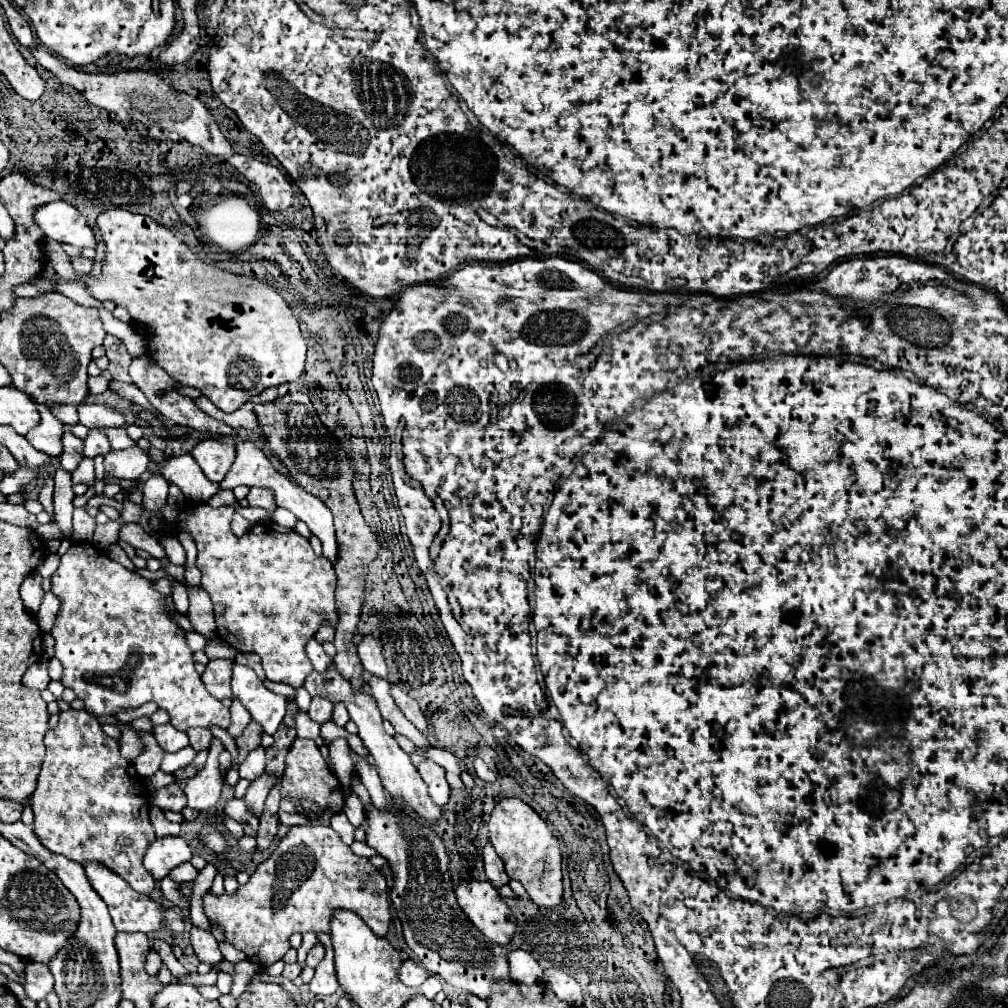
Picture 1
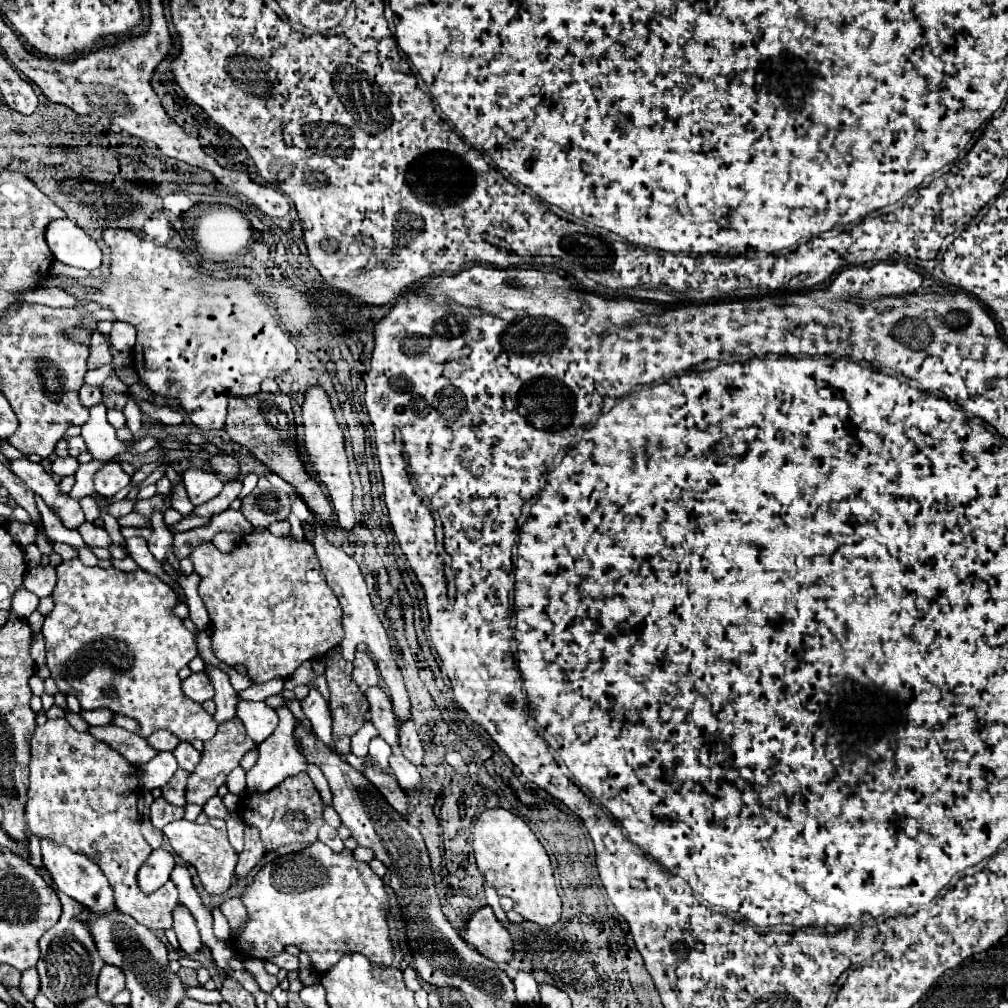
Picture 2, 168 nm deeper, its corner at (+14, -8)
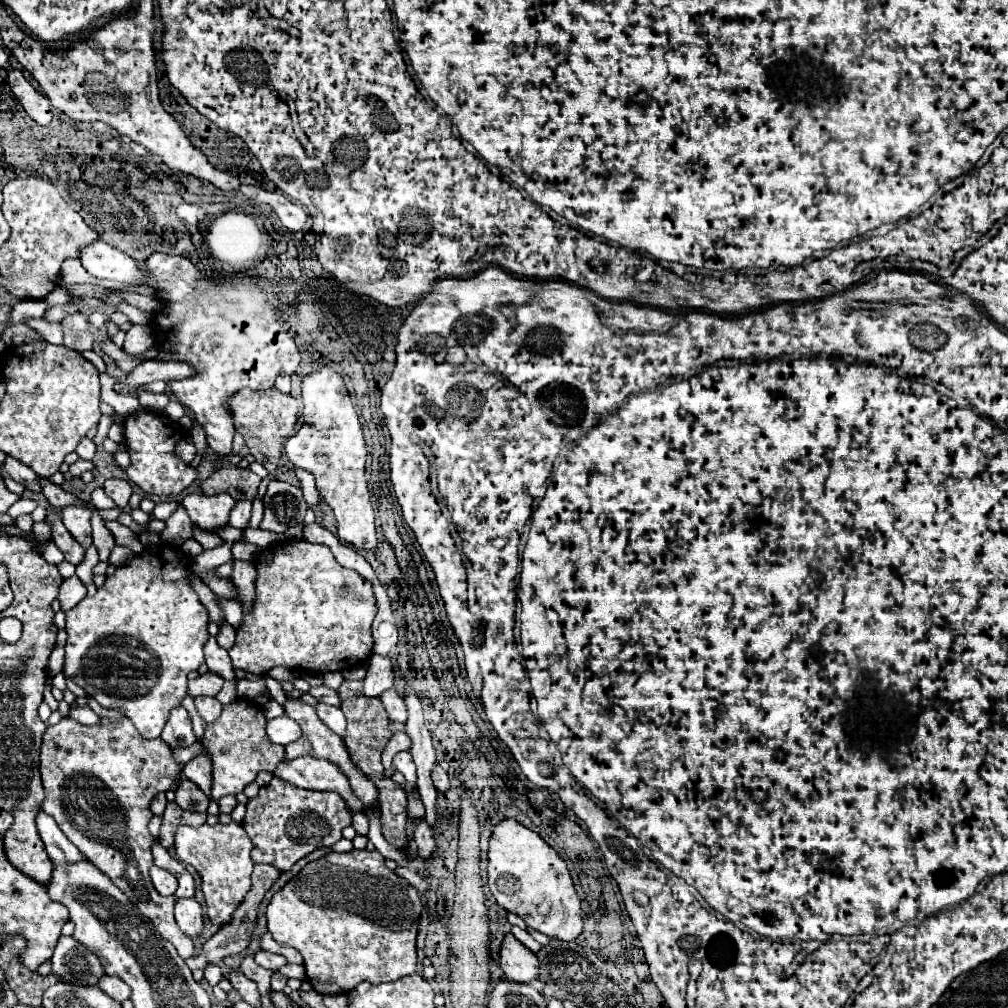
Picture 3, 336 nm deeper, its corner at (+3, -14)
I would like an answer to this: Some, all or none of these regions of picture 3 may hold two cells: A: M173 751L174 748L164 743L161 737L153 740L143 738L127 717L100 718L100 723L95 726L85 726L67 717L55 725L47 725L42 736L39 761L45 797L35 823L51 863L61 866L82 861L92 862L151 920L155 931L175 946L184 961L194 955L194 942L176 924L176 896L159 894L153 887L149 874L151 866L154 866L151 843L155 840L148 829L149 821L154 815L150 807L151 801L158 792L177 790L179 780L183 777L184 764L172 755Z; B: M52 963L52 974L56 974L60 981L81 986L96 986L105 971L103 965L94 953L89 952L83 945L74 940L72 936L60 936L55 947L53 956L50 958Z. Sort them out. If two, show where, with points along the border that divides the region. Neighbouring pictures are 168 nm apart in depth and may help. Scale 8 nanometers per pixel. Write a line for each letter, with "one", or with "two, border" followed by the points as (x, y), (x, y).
A: two, border (39, 809), (44, 810), (52, 817), (58, 828), (86, 860)
B: one

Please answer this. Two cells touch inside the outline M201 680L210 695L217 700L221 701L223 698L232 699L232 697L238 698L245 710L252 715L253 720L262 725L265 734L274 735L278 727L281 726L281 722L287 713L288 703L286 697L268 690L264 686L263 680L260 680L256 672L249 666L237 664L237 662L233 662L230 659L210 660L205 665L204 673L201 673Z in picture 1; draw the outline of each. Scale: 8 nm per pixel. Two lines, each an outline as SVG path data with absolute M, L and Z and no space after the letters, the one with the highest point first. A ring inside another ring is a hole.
M210 660L205 665L204 673L201 673L201 680L203 686L210 695L217 699L222 700L223 698L232 699L233 693L231 689L232 679L232 666L233 660Z
M234 662L232 666L231 689L233 697L238 698L238 701L242 702L242 705L245 707L245 710L252 715L253 720L262 725L264 733L274 735L287 713L288 703L286 697L268 690L264 686L263 680L258 678L252 668L243 664L237 664L237 662Z

